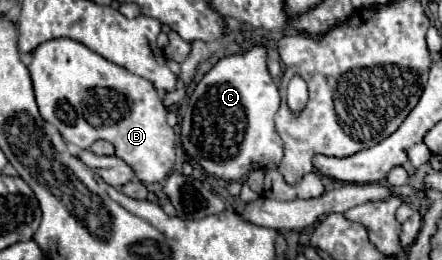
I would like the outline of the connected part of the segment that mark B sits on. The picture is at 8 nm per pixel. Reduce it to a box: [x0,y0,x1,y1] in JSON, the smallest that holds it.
[28,38,176,184]

